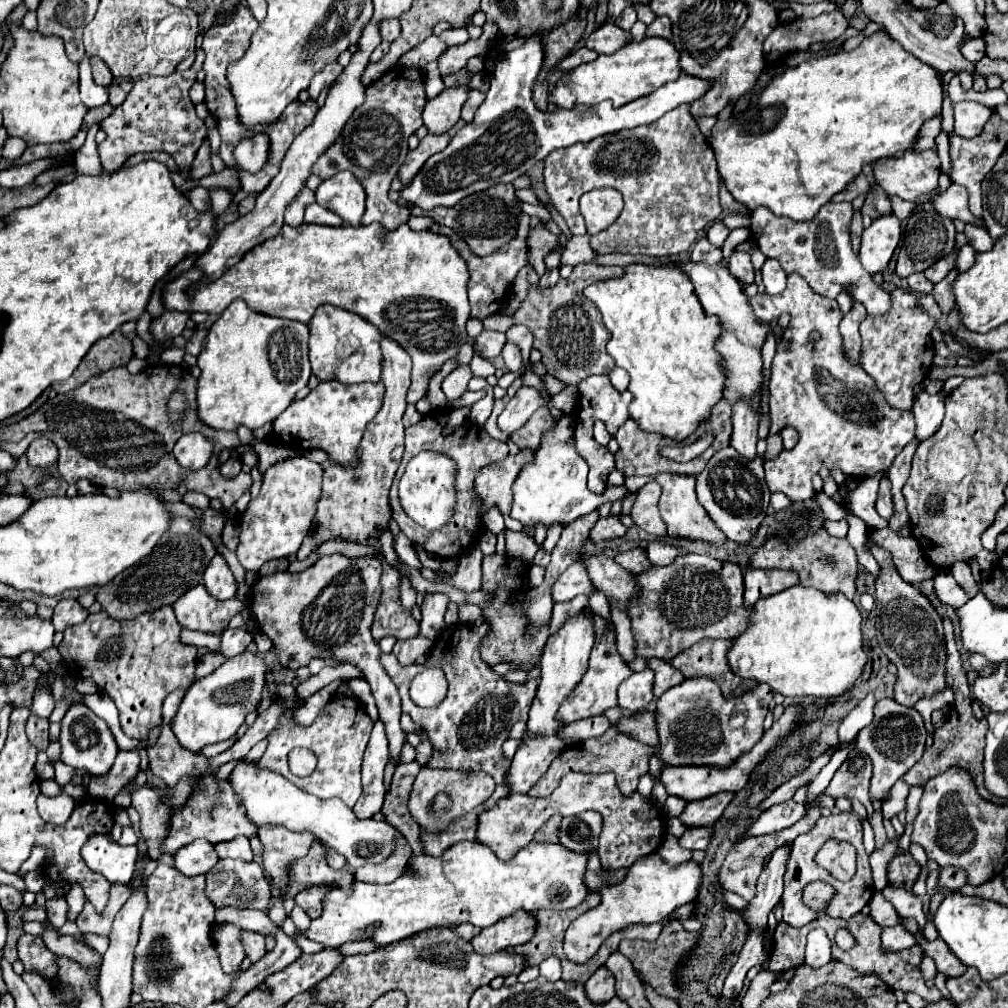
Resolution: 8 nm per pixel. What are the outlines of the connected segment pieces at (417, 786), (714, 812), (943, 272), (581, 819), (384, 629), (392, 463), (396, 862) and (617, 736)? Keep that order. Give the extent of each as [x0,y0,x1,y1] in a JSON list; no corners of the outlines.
[[408,767,494,833],[680,793,734,827],[924,253,956,283],[558,811,602,851],[372,565,418,641],[297,339,410,560],[354,835,412,883],[528,725,654,797]]

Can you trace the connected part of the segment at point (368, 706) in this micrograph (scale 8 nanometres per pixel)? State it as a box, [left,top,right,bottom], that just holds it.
[350,677,379,721]

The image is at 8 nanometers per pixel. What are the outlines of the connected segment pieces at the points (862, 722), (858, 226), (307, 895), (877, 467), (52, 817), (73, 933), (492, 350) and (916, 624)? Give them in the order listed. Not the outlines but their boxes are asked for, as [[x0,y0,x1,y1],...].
[[838,693,876,743],[850,211,862,253],[294,885,332,919],[748,273,916,501],[38,793,74,825],[60,921,90,949],[475,331,506,359],[872,549,946,705]]

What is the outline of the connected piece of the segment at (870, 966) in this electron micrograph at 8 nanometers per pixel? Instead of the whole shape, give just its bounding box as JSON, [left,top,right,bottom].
[804,881,942,1003]

